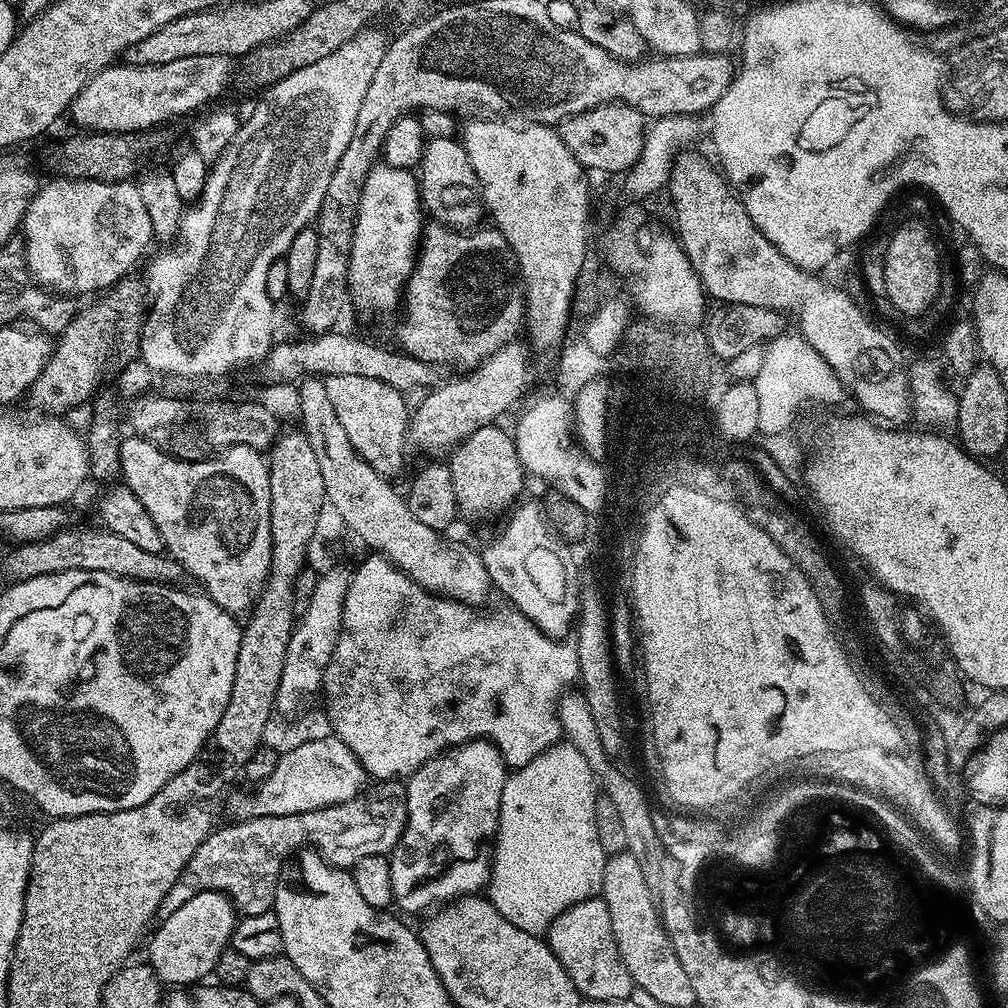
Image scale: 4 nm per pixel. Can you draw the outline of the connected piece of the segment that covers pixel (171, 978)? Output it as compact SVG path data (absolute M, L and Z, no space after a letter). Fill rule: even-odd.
M223 892L194 894L190 902L178 906L170 918L159 921L151 933L148 944L147 963L168 986L196 986L213 975L215 964L229 947L232 932L236 929L238 913L229 896Z

